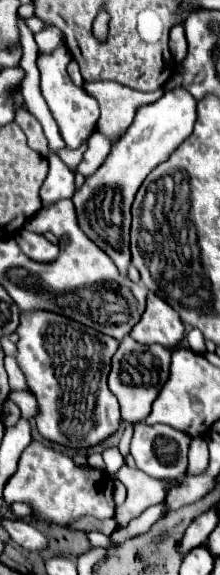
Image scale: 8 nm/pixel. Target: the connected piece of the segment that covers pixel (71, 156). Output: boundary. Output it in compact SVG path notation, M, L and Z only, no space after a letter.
M84 144L80 150L70 150L70 148L66 148L66 150L58 150L58 158L60 158L70 170L74 170L74 168L80 164L80 160L82 160L84 150L86 150L86 144Z

